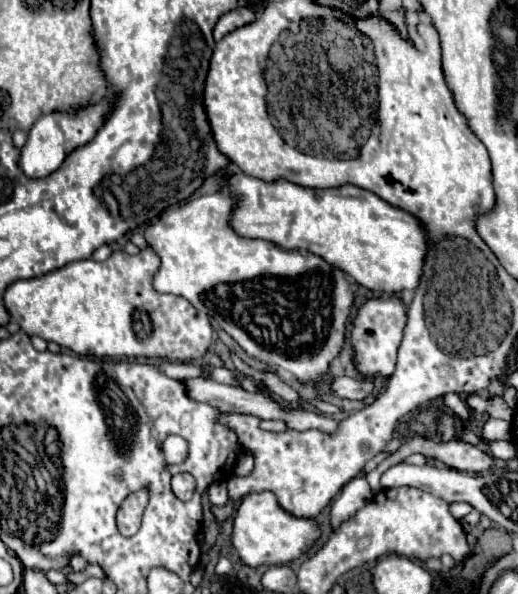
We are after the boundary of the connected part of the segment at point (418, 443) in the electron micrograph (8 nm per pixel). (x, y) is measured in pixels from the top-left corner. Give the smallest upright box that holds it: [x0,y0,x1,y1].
[393,434,493,472]

